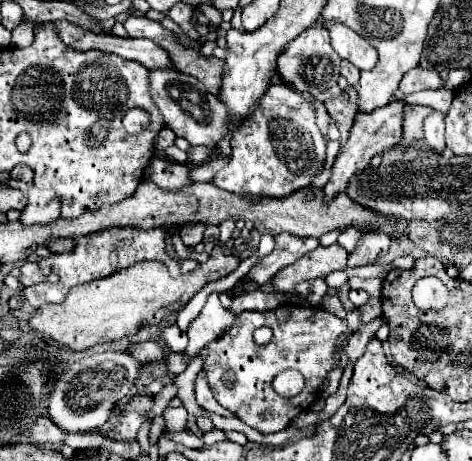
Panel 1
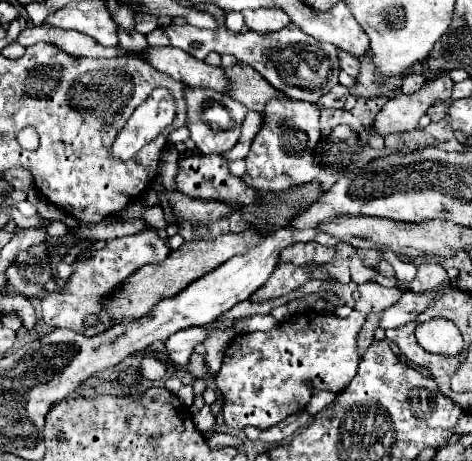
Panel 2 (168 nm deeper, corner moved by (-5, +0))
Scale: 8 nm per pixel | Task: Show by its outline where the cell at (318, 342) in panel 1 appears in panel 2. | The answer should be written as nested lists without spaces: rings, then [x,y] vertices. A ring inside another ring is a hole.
[[[312,310],[306,314],[300,314],[298,318],[290,318],[288,322],[278,324],[270,332],[248,332],[238,334],[230,342],[230,346],[224,352],[224,366],[220,368],[220,374],[216,376],[216,388],[224,394],[224,408],[222,416],[226,426],[234,430],[242,430],[246,426],[256,428],[270,428],[280,424],[286,416],[296,414],[298,410],[304,410],[310,402],[310,386],[322,388],[334,394],[340,394],[350,380],[356,376],[360,354],[358,354],[358,334],[366,322],[366,314],[352,310],[348,318],[338,318],[334,314],[322,316]]]

